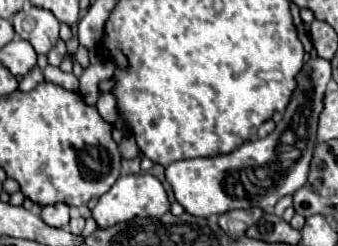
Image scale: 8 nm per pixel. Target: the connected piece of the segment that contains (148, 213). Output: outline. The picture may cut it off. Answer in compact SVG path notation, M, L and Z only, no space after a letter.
M130 173L120 175L118 181L98 199L98 205L92 209L92 217L96 219L98 227L110 227L114 223L130 221L132 217L160 217L170 209L170 201L162 183L150 173Z

